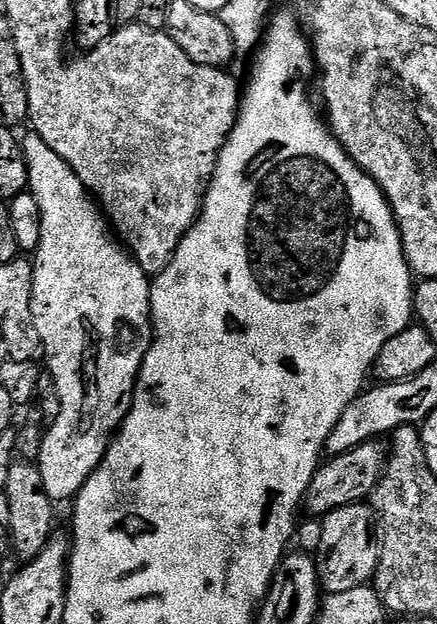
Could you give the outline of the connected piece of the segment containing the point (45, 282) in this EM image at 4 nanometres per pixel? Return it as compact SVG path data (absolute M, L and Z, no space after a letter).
M29 131L26 136L23 135L20 143L25 155L25 168L28 170L27 189L36 198L36 204L40 206L42 224L40 246L32 256L34 266L32 318L36 322L36 330L40 330L44 360L46 356L47 366L45 364L45 367L55 380L56 390L59 391L60 396L60 416L49 421L48 427L45 429L36 465L43 479L44 490L47 492L48 498L53 502L59 502L59 500L70 502L77 497L78 491L85 486L90 475L98 469L100 462L106 457L106 449L109 448L112 437L121 429L122 424L126 421L126 415L130 412L130 407L134 405L134 387L138 384L138 375L142 369L142 363L150 349L150 342L154 338L154 325L150 318L150 286L152 280L146 275L145 270L134 261L133 255L112 235L105 215L83 186L83 183L76 177L71 167L54 150L48 147L47 143L34 131Z

